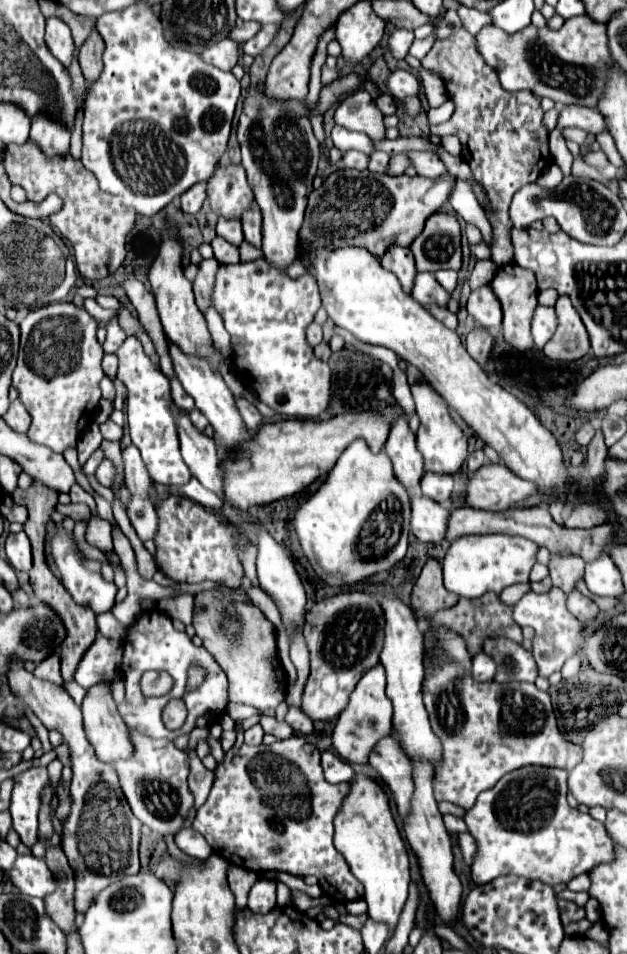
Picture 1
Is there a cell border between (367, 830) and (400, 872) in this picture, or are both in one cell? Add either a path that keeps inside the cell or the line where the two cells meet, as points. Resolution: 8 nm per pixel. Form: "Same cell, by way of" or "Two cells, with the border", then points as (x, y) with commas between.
Same cell, by way of (367, 849), (391, 873)

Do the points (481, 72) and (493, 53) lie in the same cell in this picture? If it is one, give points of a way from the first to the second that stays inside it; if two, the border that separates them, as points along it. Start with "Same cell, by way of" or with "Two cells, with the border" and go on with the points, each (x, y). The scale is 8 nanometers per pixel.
Two cells, with the border (475, 35), (479, 53), (494, 70), (498, 71), (501, 85), (510, 92), (532, 91), (539, 99)

